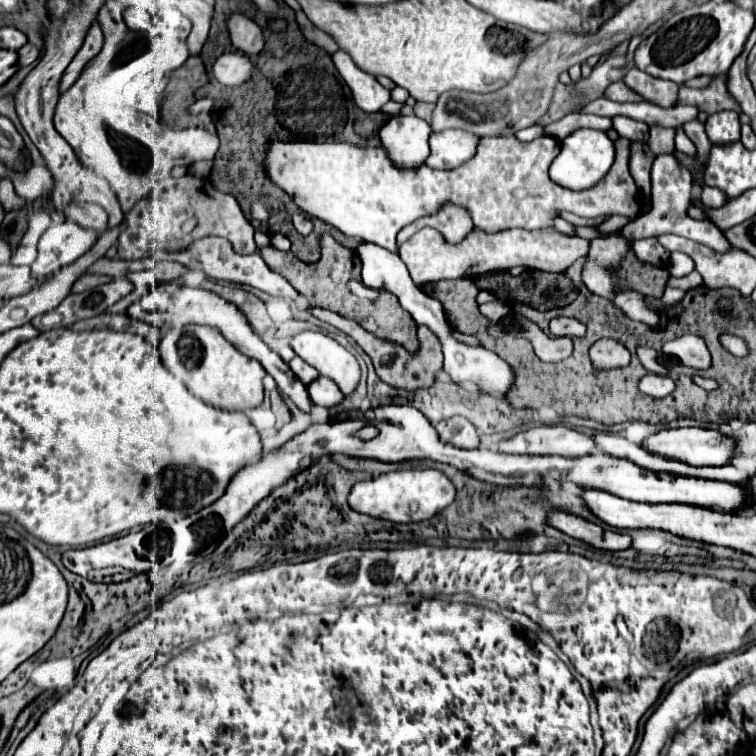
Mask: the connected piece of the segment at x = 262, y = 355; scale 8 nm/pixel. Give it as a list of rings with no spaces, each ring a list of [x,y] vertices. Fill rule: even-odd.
[[[161,283],[161,285],[155,285],[147,295],[143,295],[137,303],[133,303],[129,309],[127,309],[127,315],[129,317],[137,317],[141,321],[147,321],[155,327],[159,327],[161,331],[167,331],[167,329],[173,329],[175,325],[189,325],[189,323],[197,323],[197,325],[211,325],[211,327],[217,327],[223,337],[227,341],[231,341],[241,353],[245,353],[247,357],[251,359],[257,359],[263,369],[273,375],[273,379],[277,381],[277,387],[279,391],[289,399],[293,401],[293,405],[297,409],[301,409],[303,413],[309,413],[311,407],[313,407],[313,401],[307,393],[307,387],[299,381],[299,377],[295,377],[295,373],[291,373],[289,365],[277,355],[273,353],[249,327],[245,315],[233,307],[229,301],[223,301],[221,297],[217,297],[215,293],[211,291],[205,291],[205,289],[191,289],[191,287],[179,287],[175,283]]]

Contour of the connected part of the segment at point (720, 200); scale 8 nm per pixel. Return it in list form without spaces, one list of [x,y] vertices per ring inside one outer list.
[[[703,187],[703,191],[701,191],[701,203],[705,207],[713,207],[715,209],[715,207],[723,207],[727,203],[727,197],[717,187]]]

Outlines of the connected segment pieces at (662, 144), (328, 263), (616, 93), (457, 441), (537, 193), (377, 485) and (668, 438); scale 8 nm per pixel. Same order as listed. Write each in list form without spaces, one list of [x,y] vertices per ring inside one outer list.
[[[651,125],[651,137],[647,141],[649,149],[655,155],[661,155],[665,151],[675,149],[673,147],[673,139],[675,139],[675,129],[673,127],[661,127],[661,125]]]
[[[323,233],[323,253],[317,263],[303,263],[291,251],[283,253],[283,251],[277,251],[275,247],[263,247],[261,257],[267,261],[267,265],[271,265],[271,269],[275,269],[275,273],[287,277],[287,281],[291,281],[291,285],[309,299],[311,307],[325,307],[325,309],[337,311],[339,315],[343,315],[347,319],[355,319],[363,329],[367,329],[375,337],[397,343],[397,345],[405,347],[409,353],[419,351],[417,325],[411,315],[401,308],[393,293],[381,291],[381,297],[377,301],[357,299],[355,295],[349,293],[347,281],[353,277],[353,273],[359,273],[361,263],[357,261],[357,267],[355,267],[355,261],[353,259],[349,261],[349,257],[355,257],[355,253],[351,249],[345,249],[343,245],[339,245],[329,233]]]
[[[617,81],[611,87],[607,87],[605,97],[611,99],[611,101],[619,101],[619,103],[625,103],[625,101],[645,101],[639,93],[635,93],[633,89],[629,89],[625,85],[625,81]]]
[[[463,417],[447,419],[445,425],[439,427],[439,437],[441,437],[441,441],[451,443],[453,447],[459,447],[459,449],[477,449],[477,445],[479,445],[475,427]]]
[[[515,135],[507,137],[483,137],[479,139],[477,153],[459,165],[457,169],[449,171],[437,171],[427,165],[421,165],[419,169],[401,169],[397,167],[387,151],[383,147],[357,147],[351,143],[339,141],[288,141],[288,143],[271,143],[265,155],[265,171],[273,183],[277,183],[283,191],[287,191],[295,203],[309,215],[323,219],[325,223],[339,229],[343,235],[359,237],[367,243],[375,243],[379,247],[385,247],[389,251],[397,251],[395,237],[397,233],[407,227],[409,223],[417,221],[419,217],[427,217],[437,213],[443,205],[459,205],[471,213],[471,219],[475,227],[485,231],[499,231],[499,229],[511,229],[521,227],[527,231],[539,231],[553,227],[555,217],[559,211],[569,211],[579,217],[597,217],[597,215],[627,215],[635,219],[641,211],[641,193],[629,175],[629,139],[617,139],[615,141],[615,163],[611,167],[611,173],[595,189],[587,189],[583,193],[575,193],[569,189],[563,189],[561,185],[555,185],[547,171],[551,161],[559,155],[559,141],[553,137],[539,137],[531,143],[517,141]]]
[[[403,469],[381,473],[367,481],[357,481],[349,493],[349,505],[365,515],[389,519],[393,523],[423,521],[445,509],[455,499],[455,487],[437,469]]]
[[[683,427],[683,429],[663,429],[651,435],[643,447],[651,449],[651,453],[663,453],[663,457],[675,457],[679,461],[687,461],[689,465],[727,465],[737,453],[737,441],[727,437],[717,429],[705,427]]]

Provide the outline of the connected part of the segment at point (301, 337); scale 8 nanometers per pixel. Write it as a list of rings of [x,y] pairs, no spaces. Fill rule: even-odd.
[[[299,331],[291,337],[291,349],[321,375],[333,379],[345,395],[355,391],[361,375],[359,363],[333,337],[321,331]]]

